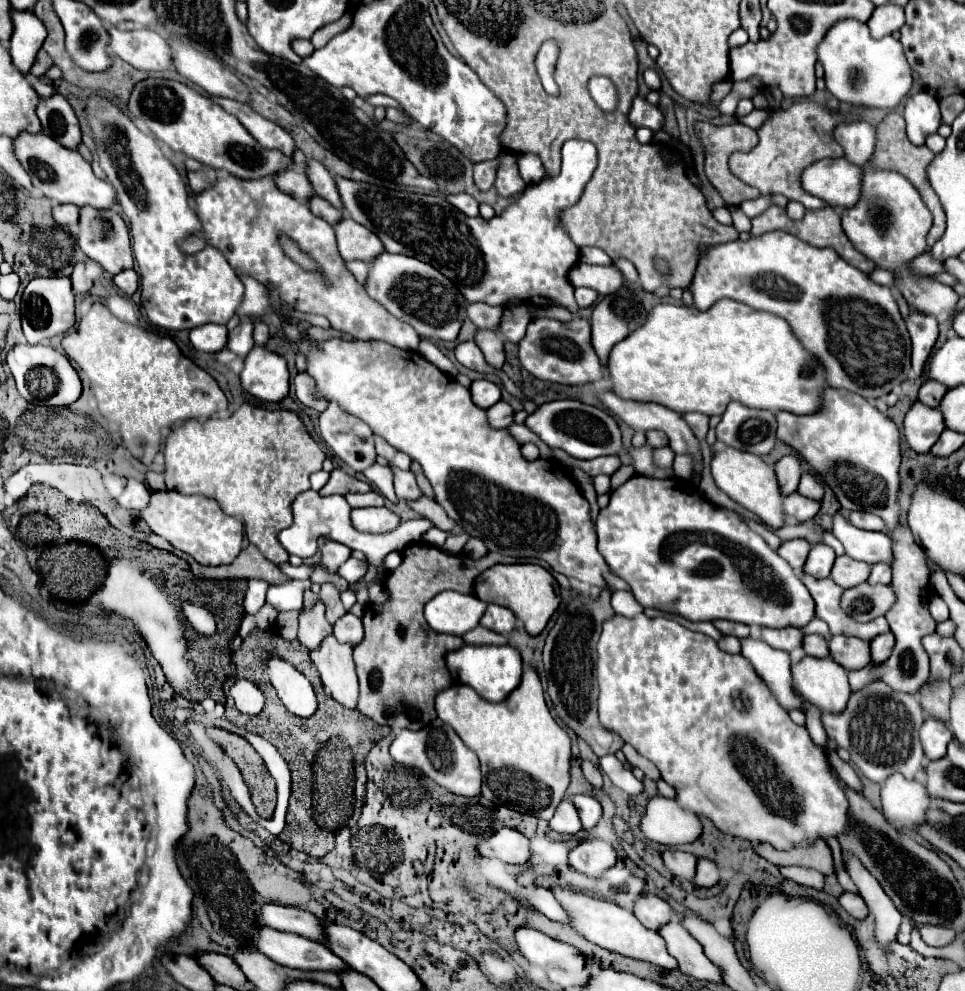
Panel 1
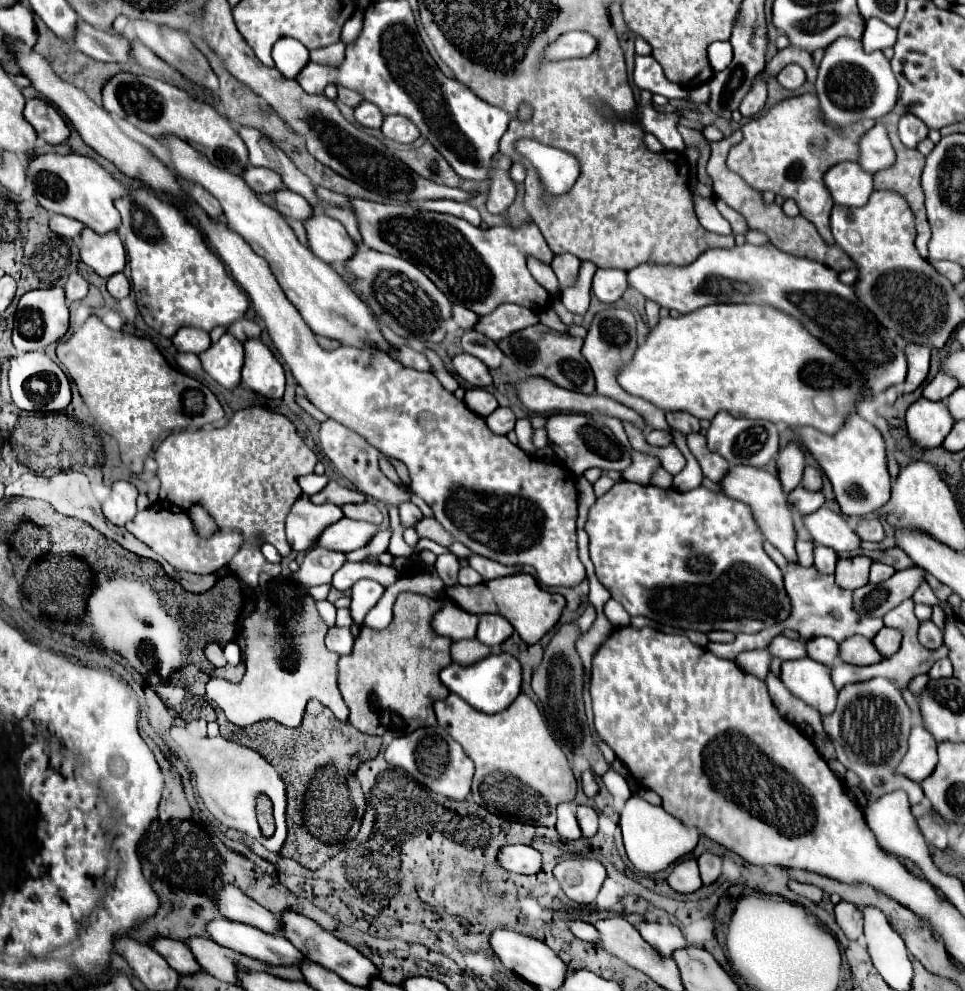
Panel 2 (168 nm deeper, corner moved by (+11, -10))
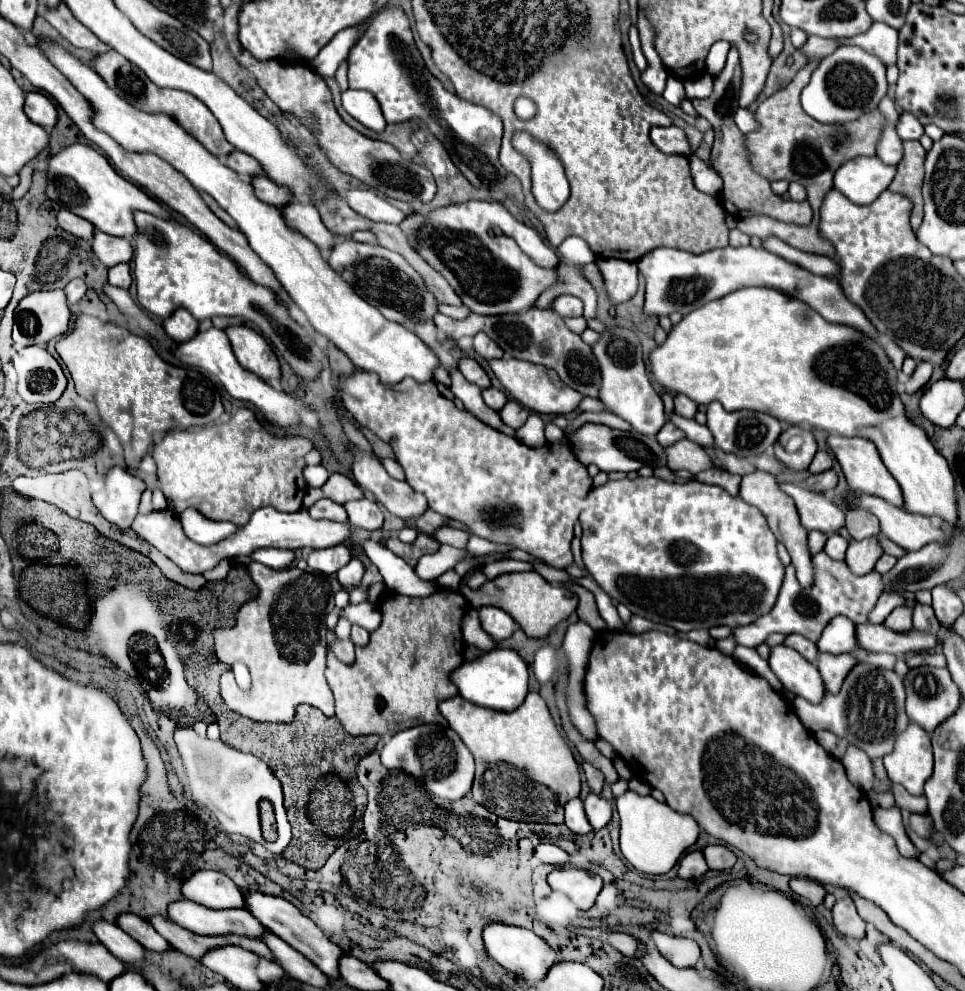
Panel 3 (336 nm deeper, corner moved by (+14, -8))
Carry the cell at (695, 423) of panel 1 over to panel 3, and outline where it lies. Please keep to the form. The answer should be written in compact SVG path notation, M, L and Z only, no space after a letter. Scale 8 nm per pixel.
M684 394L674 396L674 408L676 408L678 414L682 414L686 418L694 418L694 414L696 414L696 402L686 398Z

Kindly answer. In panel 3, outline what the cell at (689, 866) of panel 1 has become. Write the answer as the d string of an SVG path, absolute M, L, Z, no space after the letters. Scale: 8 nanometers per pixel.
M692 850L688 852L682 860L680 860L680 870L678 876L680 878L698 878L708 870L706 858L702 854L702 850Z

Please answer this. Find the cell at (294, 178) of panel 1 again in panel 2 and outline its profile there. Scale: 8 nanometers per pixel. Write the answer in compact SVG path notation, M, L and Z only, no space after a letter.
M249 166L245 170L245 182L251 186L253 192L257 194L271 194L271 192L279 192L285 188L281 176L269 168L253 168Z

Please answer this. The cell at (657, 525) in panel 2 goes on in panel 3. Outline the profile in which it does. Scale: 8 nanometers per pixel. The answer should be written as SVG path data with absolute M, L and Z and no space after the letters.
M650 476L650 478L624 478L624 480L608 480L604 486L592 488L586 498L580 500L580 514L578 522L582 527L582 558L588 568L588 572L594 576L594 580L608 592L610 598L618 600L624 604L632 614L644 616L648 620L668 624L678 632L690 632L696 628L712 628L712 626L722 626L728 624L730 628L738 628L744 624L750 624L754 618L770 612L770 608L776 604L782 580L784 580L784 566L778 558L776 550L776 538L770 532L766 518L758 508L746 504L738 496L730 496L724 488L702 484L698 480L692 482L666 482L662 478Z

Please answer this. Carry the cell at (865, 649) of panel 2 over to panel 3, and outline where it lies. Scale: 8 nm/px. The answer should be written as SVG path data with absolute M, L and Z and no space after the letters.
M860 624L858 626L858 646L872 652L888 652L894 656L904 656L908 652L932 650L938 646L938 636L918 630L894 632L886 624Z

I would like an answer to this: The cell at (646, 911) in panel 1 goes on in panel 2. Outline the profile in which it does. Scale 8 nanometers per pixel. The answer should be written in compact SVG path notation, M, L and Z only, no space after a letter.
M641 922L637 926L641 938L649 942L659 954L671 956L673 950L687 946L681 930L675 924L661 924L661 922Z

